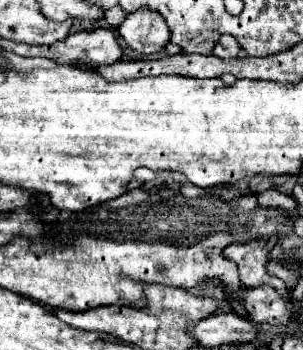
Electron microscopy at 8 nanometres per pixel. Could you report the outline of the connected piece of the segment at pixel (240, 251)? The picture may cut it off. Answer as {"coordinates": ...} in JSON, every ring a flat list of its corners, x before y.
{"coordinates":[[276,238,270,240,254,240,248,244,232,244,224,250,224,254,238,264,240,278,248,286,258,286,262,282,274,284,274,288,280,290,280,294,286,294,284,282,278,278,266,278,266,254,276,244]]}

